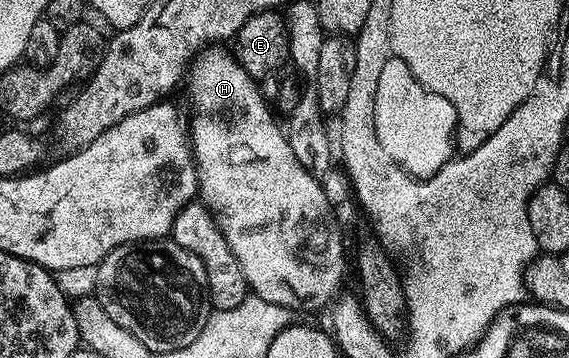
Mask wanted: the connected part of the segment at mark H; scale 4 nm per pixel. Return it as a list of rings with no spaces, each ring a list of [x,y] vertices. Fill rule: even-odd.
[[[210,50],[191,65],[190,80],[192,76],[192,112],[190,111],[190,135],[192,137],[192,154],[196,157],[196,183],[198,185],[198,196],[204,205],[212,211],[212,217],[216,219],[216,224],[222,230],[234,258],[238,258],[238,266],[242,266],[242,274],[246,274],[246,282],[249,289],[261,300],[268,304],[277,304],[285,310],[292,308],[296,312],[312,312],[315,308],[324,308],[337,299],[336,295],[340,292],[340,287],[344,284],[344,275],[348,272],[348,252],[344,249],[344,240],[340,237],[342,225],[336,219],[333,206],[327,201],[319,179],[294,158],[294,150],[290,150],[290,142],[285,129],[276,125],[277,117],[272,115],[269,105],[260,92],[257,81],[252,79],[250,74],[242,70],[235,57],[224,50]]]

